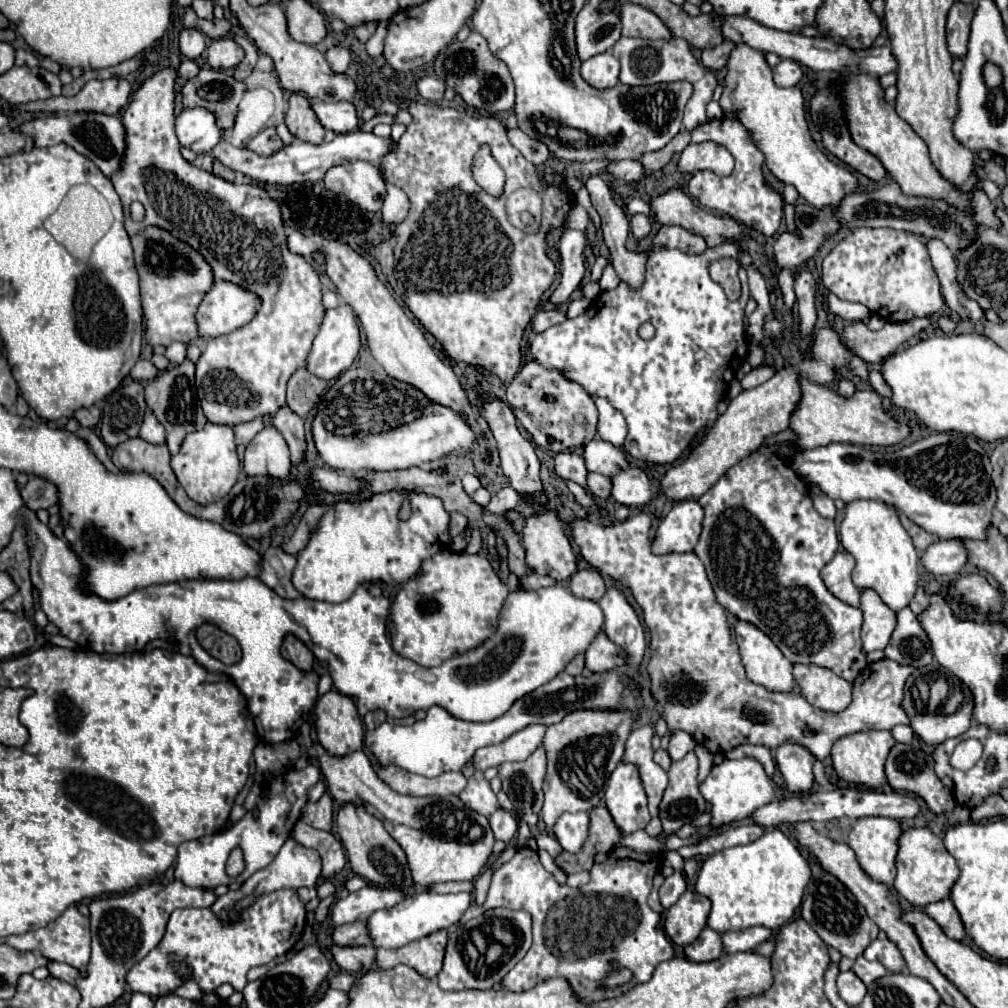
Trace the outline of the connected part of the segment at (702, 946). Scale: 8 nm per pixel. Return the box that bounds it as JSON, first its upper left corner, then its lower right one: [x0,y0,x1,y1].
[685,926,723,960]

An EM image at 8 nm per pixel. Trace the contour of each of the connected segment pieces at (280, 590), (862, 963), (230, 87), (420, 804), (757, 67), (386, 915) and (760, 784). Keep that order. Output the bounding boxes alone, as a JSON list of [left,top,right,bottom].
[[261,546,301,598],[851,956,889,986],[181,66,245,130],[297,722,495,888],[719,44,857,208],[367,892,471,948],[699,756,775,828]]

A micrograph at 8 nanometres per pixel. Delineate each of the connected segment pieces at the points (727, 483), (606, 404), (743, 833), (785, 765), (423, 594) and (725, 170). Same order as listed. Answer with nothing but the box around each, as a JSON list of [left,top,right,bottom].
[[695,442,867,682],[595,398,627,446],[678,822,765,859],[775,742,815,794],[391,550,507,666],[679,142,733,176]]

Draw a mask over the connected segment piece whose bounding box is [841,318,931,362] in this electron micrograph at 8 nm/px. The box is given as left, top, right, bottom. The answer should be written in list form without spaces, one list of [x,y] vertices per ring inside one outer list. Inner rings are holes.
[[[913,318],[909,322],[885,322],[885,326],[879,332],[873,332],[863,322],[855,322],[841,330],[841,338],[865,362],[881,362],[885,356],[893,354],[899,346],[903,346],[903,342],[915,338],[929,326],[929,318]]]

